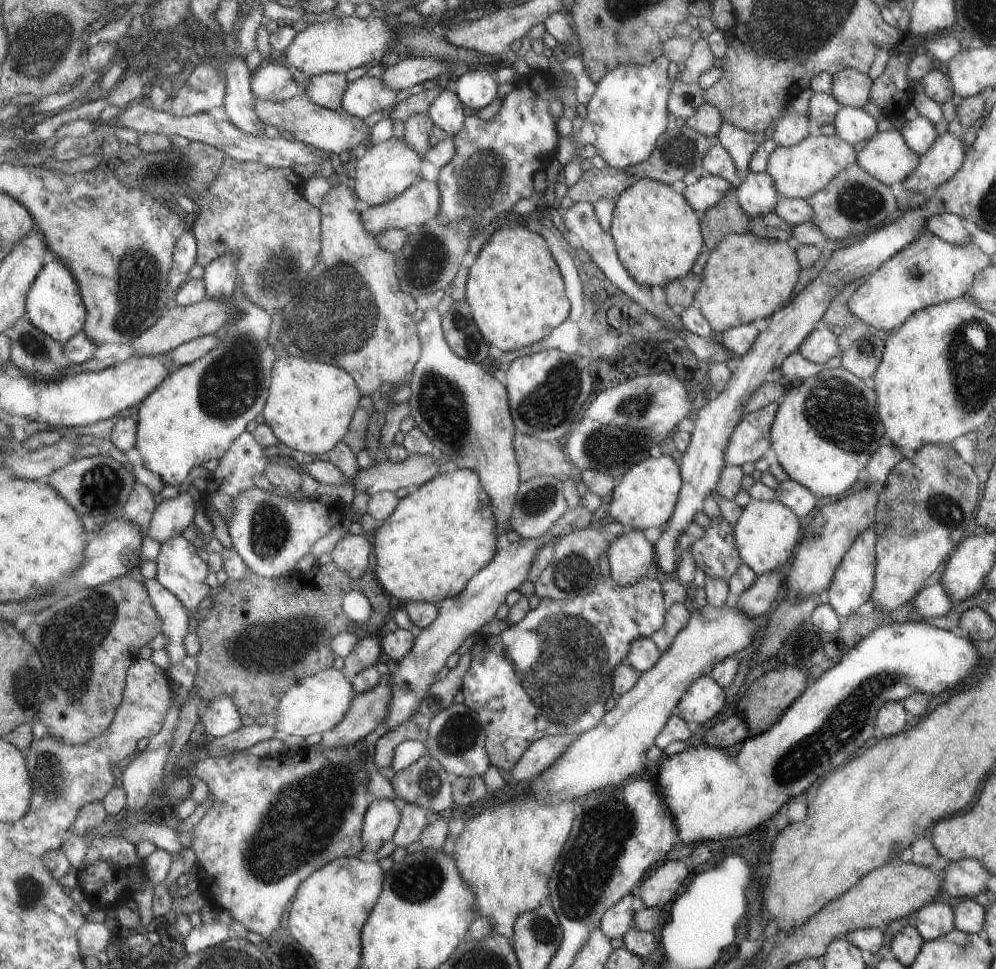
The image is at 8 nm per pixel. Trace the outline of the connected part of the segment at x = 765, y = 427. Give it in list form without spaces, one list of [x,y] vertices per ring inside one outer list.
[[[780,401],[774,402],[743,416],[724,450],[726,465],[741,467],[747,462],[755,463],[769,450],[769,429],[779,404]]]

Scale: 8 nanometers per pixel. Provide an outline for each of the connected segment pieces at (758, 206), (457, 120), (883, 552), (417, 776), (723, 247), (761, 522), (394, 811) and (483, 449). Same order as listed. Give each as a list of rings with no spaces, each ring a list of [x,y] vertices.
[[[750,171],[736,193],[738,203],[750,218],[772,213],[780,198],[774,180],[766,172]]]
[[[456,89],[446,90],[429,109],[428,116],[441,130],[452,136],[464,129],[468,118],[464,112],[464,102],[458,97]]]
[[[926,444],[888,474],[875,507],[875,584],[870,600],[884,612],[910,601],[964,539],[980,498],[973,468],[946,445]]]
[[[428,752],[417,764],[397,773],[393,778],[393,784],[398,797],[439,813],[444,812],[444,810],[452,810],[455,805],[454,784],[456,780],[457,776],[449,772],[440,763],[440,760]]]
[[[731,233],[711,251],[701,275],[690,272],[663,287],[666,306],[686,309],[695,305],[712,331],[724,333],[780,311],[793,298],[802,270],[794,248],[786,241],[758,237],[753,233]]]
[[[751,501],[734,524],[734,541],[742,564],[757,576],[785,568],[801,540],[802,527],[794,512],[777,501]]]
[[[374,799],[363,829],[363,846],[368,853],[377,853],[394,839],[402,823],[402,810],[395,800]]]
[[[433,307],[419,322],[423,357],[410,381],[413,419],[430,436],[438,452],[450,456],[454,468],[472,470],[479,477],[495,513],[495,532],[506,537],[508,542],[515,536],[510,520],[522,478],[519,477],[518,458],[515,456],[515,426],[507,390],[484,364],[465,360],[454,353],[445,336],[443,316],[438,307]]]

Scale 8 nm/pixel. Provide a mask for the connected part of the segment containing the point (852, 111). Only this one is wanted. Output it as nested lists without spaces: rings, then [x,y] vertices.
[[[843,107],[834,120],[836,135],[852,146],[873,138],[878,132],[877,123],[864,108],[859,107]]]

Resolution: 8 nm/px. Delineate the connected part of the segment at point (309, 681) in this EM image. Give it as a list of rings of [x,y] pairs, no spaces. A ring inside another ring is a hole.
[[[327,669],[315,676],[305,677],[288,688],[270,721],[275,726],[278,737],[295,735],[306,739],[317,733],[325,734],[346,719],[357,696],[353,682],[343,670]]]

